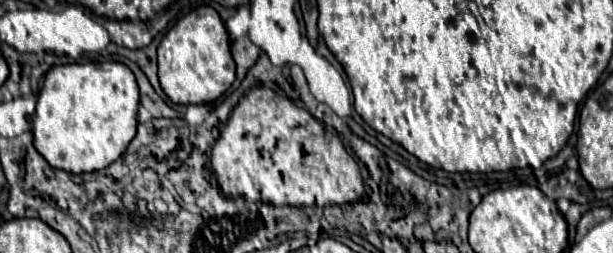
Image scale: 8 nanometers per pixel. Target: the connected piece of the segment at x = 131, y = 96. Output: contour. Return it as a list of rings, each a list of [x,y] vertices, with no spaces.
[[[114,61],[106,63],[72,63],[72,65],[56,65],[46,73],[42,91],[38,95],[32,133],[34,147],[38,153],[56,169],[64,169],[68,173],[92,173],[114,163],[128,147],[128,143],[136,135],[136,113],[138,113],[138,85],[134,73]]]

